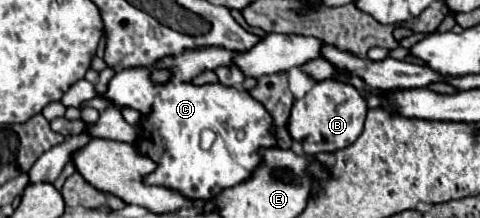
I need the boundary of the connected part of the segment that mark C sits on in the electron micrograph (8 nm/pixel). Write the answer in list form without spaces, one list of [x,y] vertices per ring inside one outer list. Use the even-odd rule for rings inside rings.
[[[219,82],[207,84],[207,86],[177,84],[177,86],[163,88],[163,92],[153,102],[153,112],[149,116],[143,116],[137,130],[139,130],[139,140],[137,140],[139,152],[149,154],[157,162],[157,170],[151,172],[145,178],[145,182],[175,188],[189,198],[205,198],[205,200],[211,196],[217,196],[223,188],[229,188],[247,180],[251,172],[261,164],[261,156],[257,150],[263,146],[265,148],[275,146],[269,112],[257,100],[253,100],[245,90],[225,88]],[[205,128],[211,128],[217,134],[217,140],[211,150],[199,148],[199,134]]]

